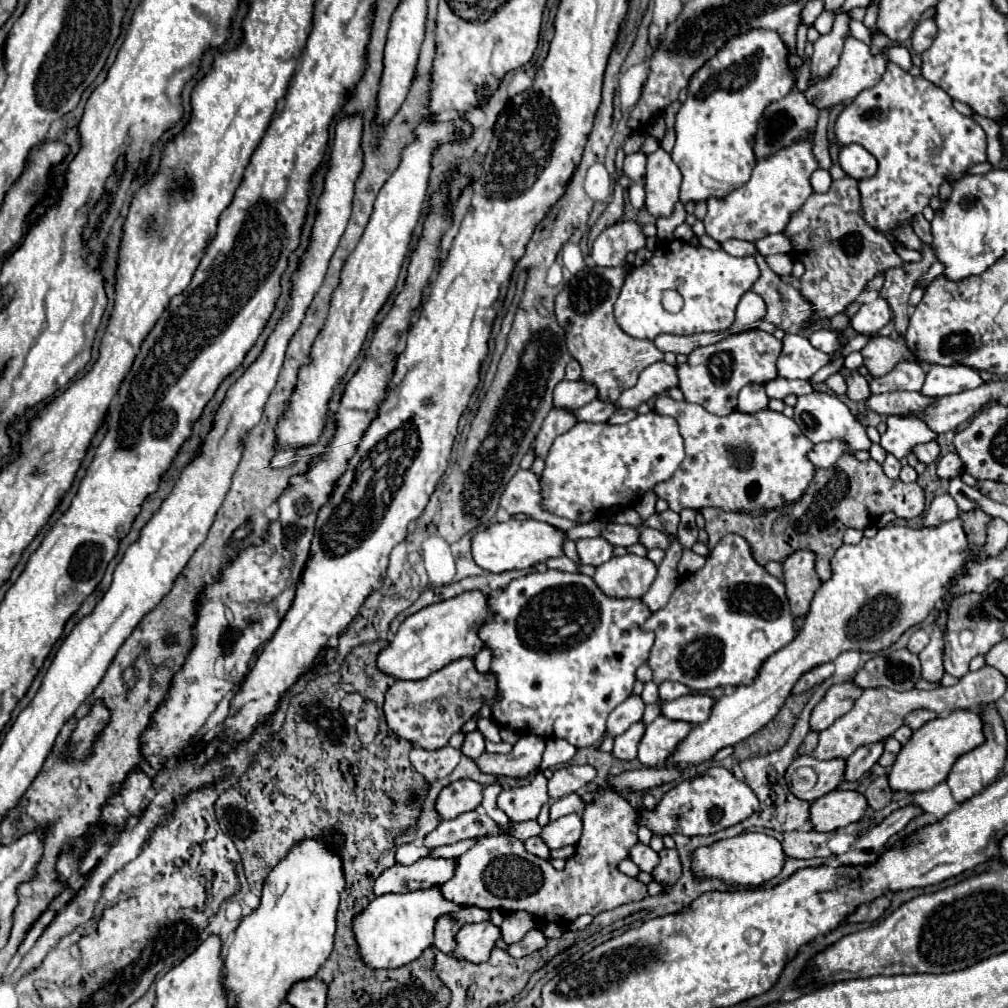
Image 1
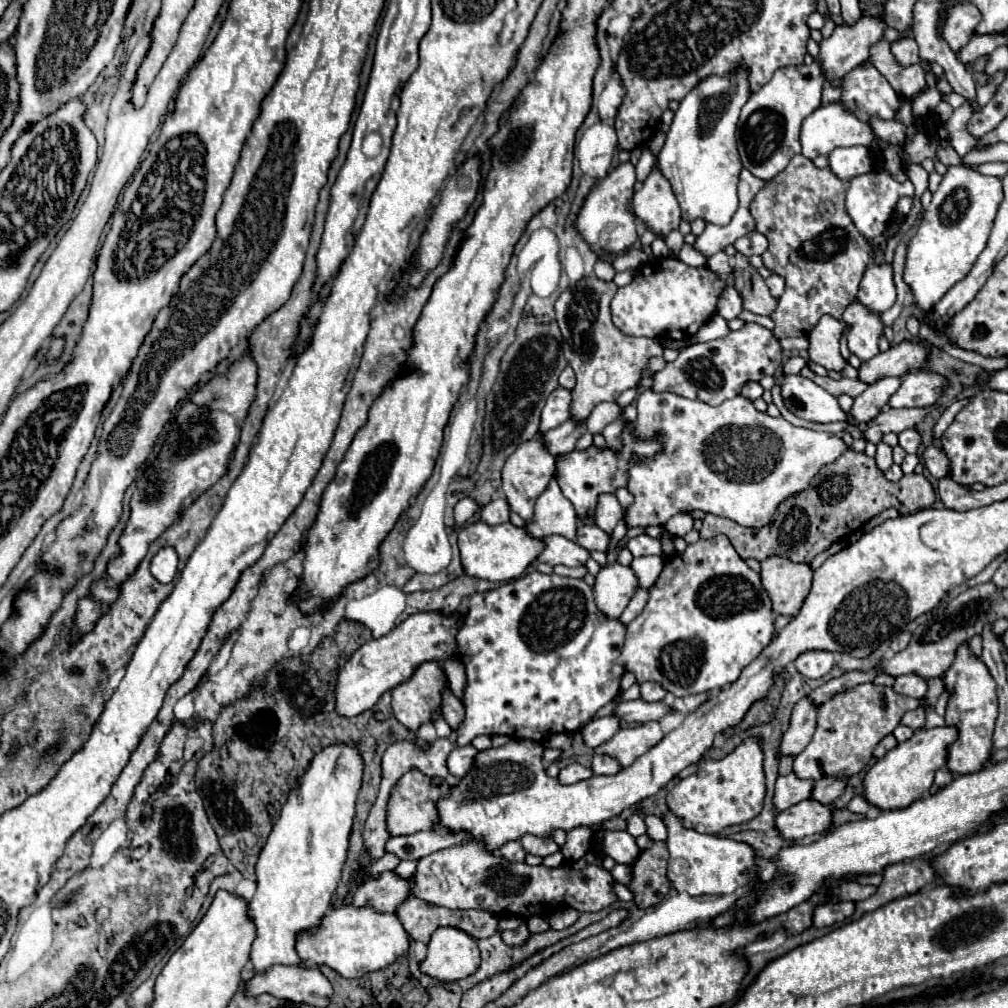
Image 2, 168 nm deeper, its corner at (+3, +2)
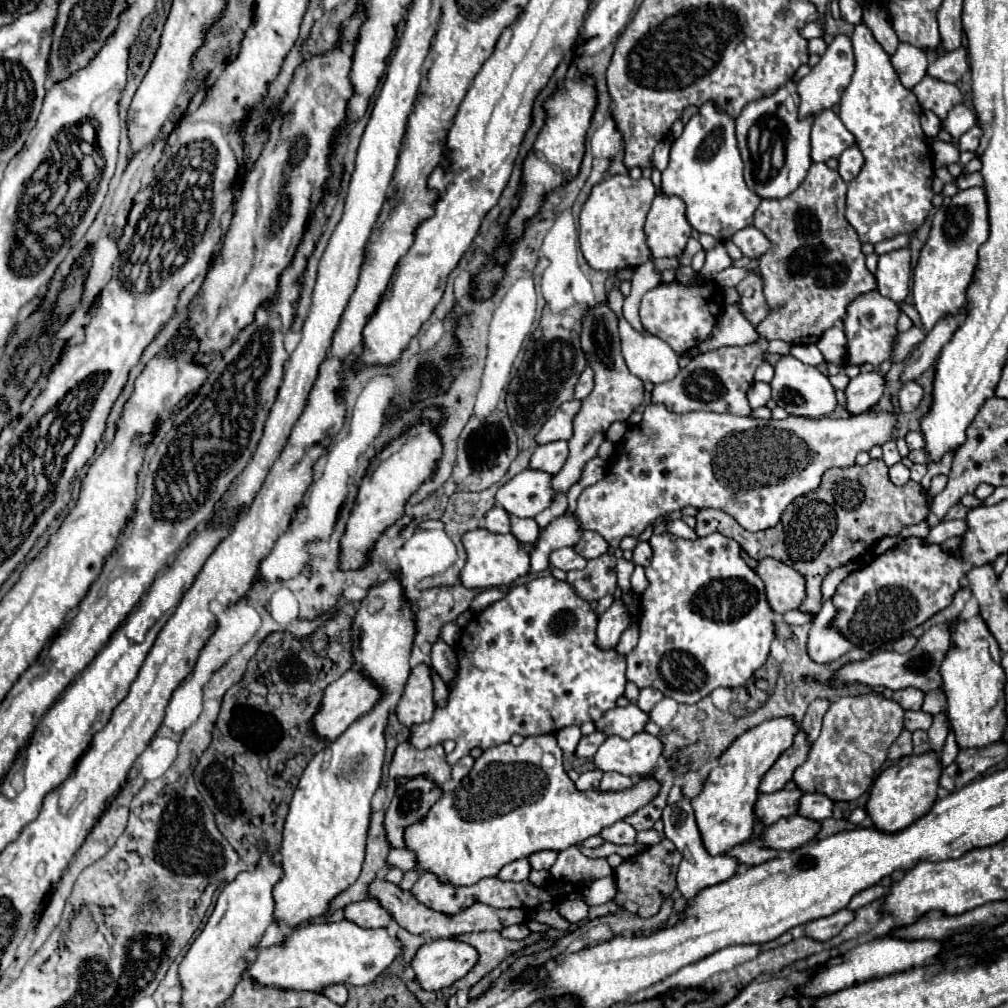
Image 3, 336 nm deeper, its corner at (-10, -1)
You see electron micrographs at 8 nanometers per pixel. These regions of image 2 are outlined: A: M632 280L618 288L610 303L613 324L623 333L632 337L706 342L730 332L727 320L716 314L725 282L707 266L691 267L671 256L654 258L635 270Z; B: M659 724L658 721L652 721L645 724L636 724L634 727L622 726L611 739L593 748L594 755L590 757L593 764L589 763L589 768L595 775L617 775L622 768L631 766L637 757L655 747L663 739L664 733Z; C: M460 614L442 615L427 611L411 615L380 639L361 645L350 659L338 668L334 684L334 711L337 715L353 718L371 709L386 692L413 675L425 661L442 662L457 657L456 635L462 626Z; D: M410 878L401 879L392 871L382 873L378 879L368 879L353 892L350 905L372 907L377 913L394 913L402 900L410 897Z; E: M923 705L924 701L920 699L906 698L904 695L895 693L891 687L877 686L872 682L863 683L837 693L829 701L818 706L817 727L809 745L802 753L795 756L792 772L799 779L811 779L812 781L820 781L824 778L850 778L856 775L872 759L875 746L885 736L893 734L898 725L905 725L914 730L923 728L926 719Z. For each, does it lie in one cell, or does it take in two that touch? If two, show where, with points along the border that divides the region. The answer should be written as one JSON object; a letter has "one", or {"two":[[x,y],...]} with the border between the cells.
{"A":{"two":[[716,314],[693,335],[692,340]]},"B":{"two":[[594,754],[606,754],[612,757],[621,768]]},"C":"one","D":"one","E":{"two":[[921,707],[917,706],[908,710],[900,718],[900,723]]}}

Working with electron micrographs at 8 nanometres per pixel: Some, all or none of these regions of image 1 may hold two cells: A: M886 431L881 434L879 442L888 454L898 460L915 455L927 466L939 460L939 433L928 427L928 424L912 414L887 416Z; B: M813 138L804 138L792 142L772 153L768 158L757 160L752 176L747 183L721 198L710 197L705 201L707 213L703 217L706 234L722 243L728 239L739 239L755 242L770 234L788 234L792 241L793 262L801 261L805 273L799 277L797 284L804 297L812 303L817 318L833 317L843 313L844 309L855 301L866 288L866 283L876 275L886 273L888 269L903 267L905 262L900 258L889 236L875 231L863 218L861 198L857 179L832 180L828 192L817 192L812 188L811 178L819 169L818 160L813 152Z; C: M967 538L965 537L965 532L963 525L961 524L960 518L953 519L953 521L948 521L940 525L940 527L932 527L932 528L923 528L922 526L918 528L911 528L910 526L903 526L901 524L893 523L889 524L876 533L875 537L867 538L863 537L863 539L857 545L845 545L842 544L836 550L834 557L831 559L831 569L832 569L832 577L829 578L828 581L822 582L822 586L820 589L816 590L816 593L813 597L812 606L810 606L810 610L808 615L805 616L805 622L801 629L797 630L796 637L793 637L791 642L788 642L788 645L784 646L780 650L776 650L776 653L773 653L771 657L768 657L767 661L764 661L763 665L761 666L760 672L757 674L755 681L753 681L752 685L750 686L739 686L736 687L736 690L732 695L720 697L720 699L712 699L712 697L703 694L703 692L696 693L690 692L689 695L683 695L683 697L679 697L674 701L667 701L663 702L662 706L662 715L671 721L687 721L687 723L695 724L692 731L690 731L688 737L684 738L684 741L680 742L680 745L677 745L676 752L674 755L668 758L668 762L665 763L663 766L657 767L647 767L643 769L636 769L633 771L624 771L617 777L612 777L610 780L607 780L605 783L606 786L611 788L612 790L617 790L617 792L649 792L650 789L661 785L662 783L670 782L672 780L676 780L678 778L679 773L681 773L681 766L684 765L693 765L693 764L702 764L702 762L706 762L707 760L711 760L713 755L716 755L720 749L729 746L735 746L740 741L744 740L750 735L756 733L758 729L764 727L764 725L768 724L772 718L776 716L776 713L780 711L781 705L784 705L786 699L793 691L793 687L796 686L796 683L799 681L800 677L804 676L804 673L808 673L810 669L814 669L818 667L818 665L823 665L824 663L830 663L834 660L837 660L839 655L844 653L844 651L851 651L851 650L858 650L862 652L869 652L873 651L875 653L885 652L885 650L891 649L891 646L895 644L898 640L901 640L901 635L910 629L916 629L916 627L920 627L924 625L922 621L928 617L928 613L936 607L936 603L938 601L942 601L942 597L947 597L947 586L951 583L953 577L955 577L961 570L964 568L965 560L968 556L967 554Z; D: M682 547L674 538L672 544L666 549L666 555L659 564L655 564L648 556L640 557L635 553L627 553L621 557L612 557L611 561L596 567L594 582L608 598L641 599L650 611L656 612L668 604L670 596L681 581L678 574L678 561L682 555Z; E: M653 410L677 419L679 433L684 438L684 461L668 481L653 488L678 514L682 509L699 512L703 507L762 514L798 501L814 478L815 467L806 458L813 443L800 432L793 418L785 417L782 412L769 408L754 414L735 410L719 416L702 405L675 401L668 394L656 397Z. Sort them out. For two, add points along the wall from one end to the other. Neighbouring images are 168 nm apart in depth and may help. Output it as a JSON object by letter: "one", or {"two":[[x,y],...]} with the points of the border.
{"A":{"two":[[936,440],[918,444],[912,450],[912,454]]},"B":{"two":[[815,190],[789,219],[784,231]]},"C":{"two":[[716,700],[707,719],[695,724]]},"D":{"two":[[657,564],[655,578],[641,598]]},"E":"one"}

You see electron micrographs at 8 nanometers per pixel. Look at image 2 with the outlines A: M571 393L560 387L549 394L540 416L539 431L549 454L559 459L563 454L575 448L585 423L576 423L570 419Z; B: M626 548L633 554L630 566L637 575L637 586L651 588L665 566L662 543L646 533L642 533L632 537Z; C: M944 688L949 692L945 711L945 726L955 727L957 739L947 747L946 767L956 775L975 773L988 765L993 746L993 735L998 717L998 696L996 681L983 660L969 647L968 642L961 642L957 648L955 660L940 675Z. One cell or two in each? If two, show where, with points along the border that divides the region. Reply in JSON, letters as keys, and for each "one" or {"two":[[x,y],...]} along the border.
{"A":{"two":[[569,419],[555,427],[542,434]]},"B":{"two":[[663,556],[648,554],[633,558]]},"C":"one"}

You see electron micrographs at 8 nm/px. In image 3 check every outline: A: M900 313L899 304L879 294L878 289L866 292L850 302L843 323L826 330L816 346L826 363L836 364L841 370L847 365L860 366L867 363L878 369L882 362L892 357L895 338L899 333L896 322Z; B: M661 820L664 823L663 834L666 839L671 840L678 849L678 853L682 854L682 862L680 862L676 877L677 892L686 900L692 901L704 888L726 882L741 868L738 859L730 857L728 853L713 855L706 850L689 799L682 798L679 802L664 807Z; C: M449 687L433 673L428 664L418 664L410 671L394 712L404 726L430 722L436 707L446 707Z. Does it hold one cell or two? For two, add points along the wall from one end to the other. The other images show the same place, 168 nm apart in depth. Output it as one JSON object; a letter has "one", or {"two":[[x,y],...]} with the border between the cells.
{"A":{"two":[[843,323],[842,328],[846,338],[847,364]]},"B":"one","C":{"two":[[433,673],[431,675],[433,699],[437,706]]}}

